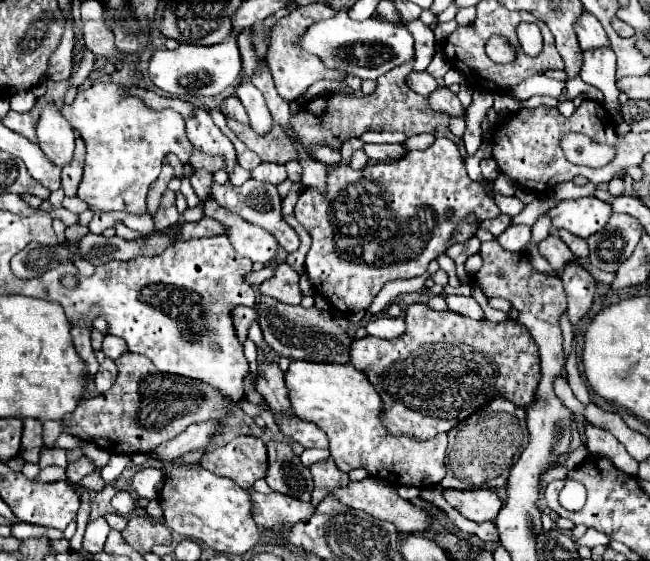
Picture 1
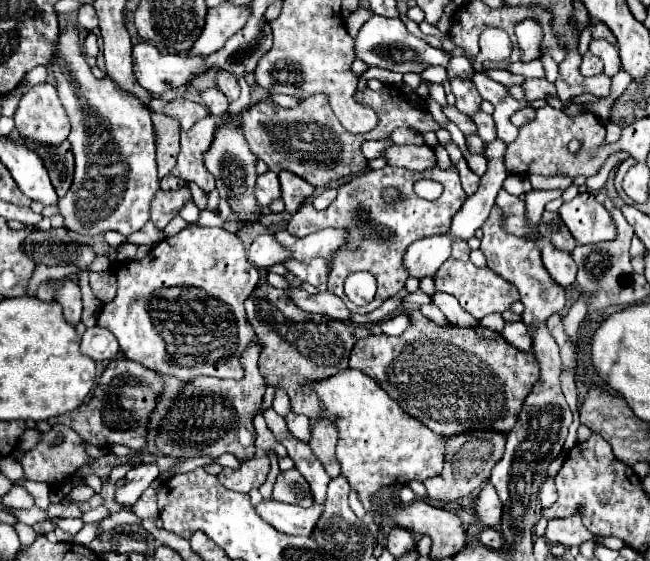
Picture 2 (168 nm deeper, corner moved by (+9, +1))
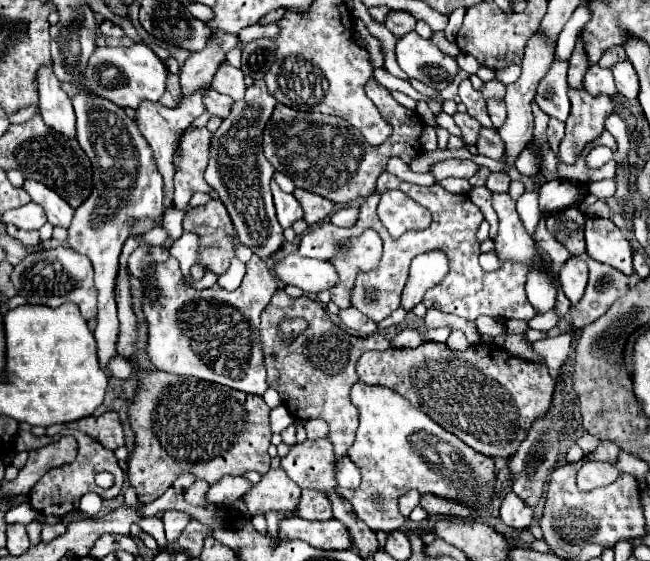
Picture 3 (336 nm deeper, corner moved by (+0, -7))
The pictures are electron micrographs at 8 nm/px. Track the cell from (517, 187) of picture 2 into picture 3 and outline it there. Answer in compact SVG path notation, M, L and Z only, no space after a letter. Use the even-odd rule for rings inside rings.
M552 180L540 186L538 190L538 202L540 212L560 212L562 208L574 206L582 198L582 188L578 184L570 184L566 180Z

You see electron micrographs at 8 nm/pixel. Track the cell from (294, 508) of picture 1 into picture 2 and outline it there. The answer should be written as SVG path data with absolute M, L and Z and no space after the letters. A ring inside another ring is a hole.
M269 500L269 502L261 502L255 510L263 520L267 520L273 528L277 528L283 534L311 536L313 528L317 526L317 520L321 516L321 510L325 510L325 508L321 504L303 508L303 506L295 506L295 504L281 504L281 502Z

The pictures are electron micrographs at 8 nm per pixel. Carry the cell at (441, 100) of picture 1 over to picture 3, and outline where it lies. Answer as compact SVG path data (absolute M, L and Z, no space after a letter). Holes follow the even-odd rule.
M482 128L478 134L478 140L476 140L476 148L480 154L484 154L488 158L494 158L494 160L502 158L502 140L496 134L496 130Z

